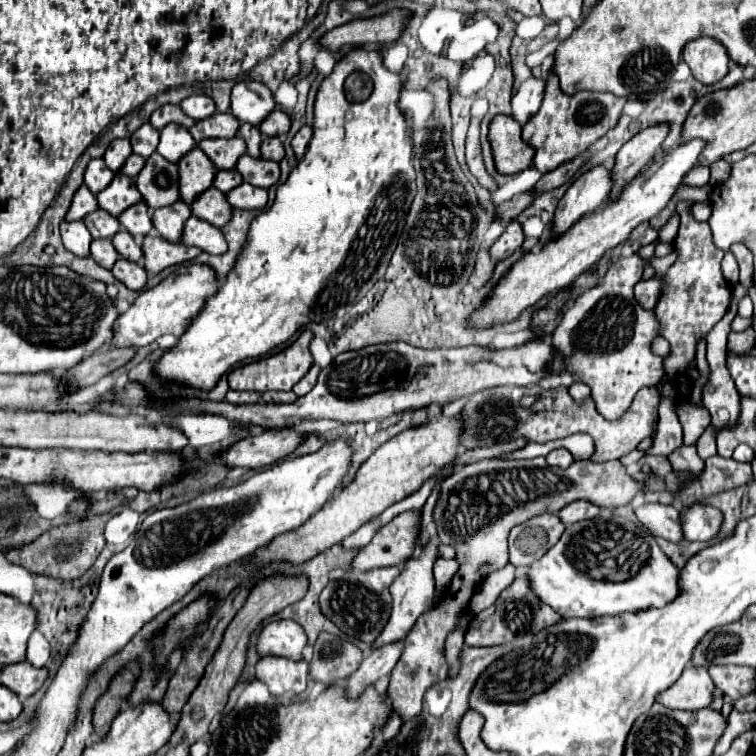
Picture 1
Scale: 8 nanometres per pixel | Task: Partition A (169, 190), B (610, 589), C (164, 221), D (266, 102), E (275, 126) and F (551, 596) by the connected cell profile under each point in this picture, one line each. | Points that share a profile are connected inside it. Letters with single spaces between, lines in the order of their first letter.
A
B F
C
D
E

